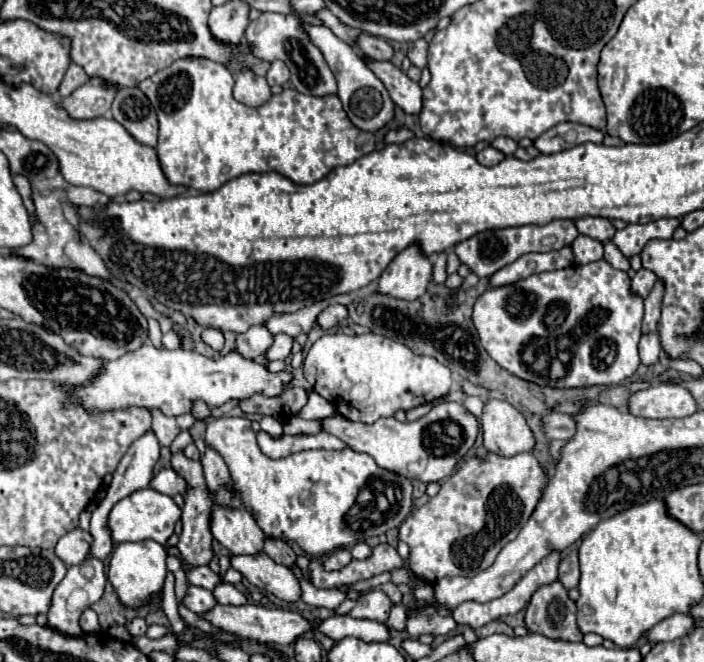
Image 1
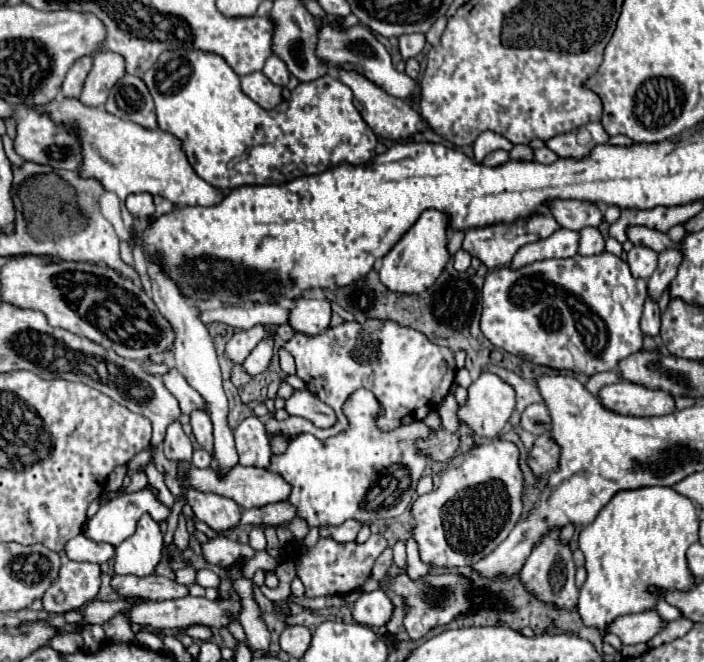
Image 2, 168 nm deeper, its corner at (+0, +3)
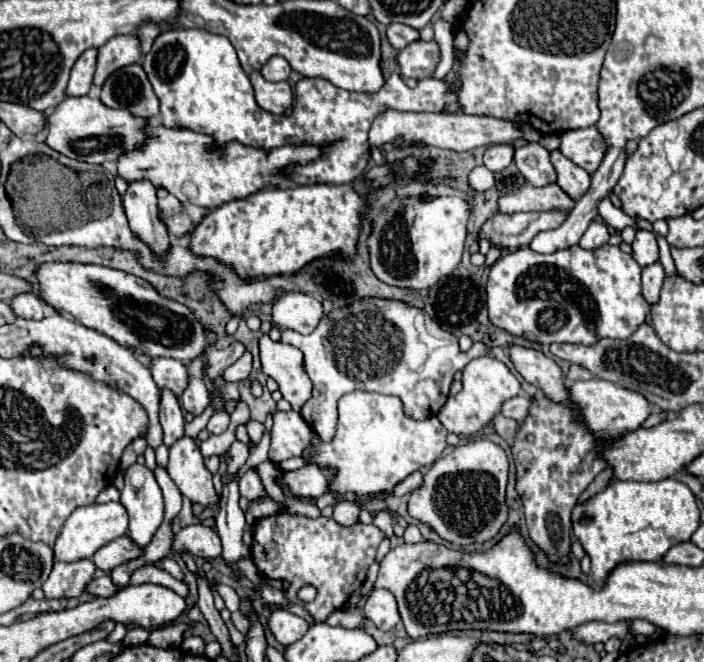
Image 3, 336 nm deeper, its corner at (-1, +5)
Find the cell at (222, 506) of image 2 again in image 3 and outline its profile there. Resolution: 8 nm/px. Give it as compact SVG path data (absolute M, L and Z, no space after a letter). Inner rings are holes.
M183 437L169 449L167 473L179 487L179 491L205 509L219 509L219 495L213 487L213 475L205 469L199 447L193 439Z

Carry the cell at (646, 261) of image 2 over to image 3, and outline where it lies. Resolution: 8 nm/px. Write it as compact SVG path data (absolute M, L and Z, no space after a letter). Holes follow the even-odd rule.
M637 231L637 237L633 241L633 259L645 267L645 265L653 265L653 261L659 261L659 247L655 241L655 233L653 231Z

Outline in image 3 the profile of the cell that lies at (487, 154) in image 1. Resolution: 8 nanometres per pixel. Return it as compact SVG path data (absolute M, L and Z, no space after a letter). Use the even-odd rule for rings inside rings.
M489 145L483 157L483 163L489 171L501 173L513 163L513 147L511 145Z

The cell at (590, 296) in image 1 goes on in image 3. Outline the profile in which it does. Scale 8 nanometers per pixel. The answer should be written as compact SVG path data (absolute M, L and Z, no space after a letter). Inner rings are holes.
M573 245L549 255L521 247L501 255L489 273L487 309L495 327L541 345L595 345L605 337L625 339L645 323L649 313L641 295L641 267L629 253L611 245L595 251Z

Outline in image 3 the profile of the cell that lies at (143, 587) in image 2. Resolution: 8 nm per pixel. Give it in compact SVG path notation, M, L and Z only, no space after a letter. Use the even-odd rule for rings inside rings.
M103 575L99 579L93 579L91 585L87 587L87 591L91 591L97 597L111 597L113 593L117 593L117 585L111 581L109 575Z

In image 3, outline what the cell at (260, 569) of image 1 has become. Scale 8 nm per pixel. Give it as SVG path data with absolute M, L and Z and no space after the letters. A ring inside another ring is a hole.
M201 523L181 529L173 539L173 551L187 551L205 561L221 555L221 539L217 533Z

